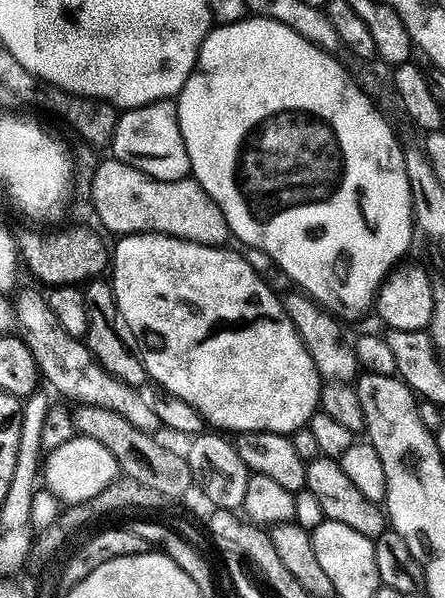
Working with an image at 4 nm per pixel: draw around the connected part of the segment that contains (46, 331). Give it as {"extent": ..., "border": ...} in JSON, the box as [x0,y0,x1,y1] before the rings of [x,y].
{"extent":[19,287,160,432],"border":[[[27,287],[19,295],[19,319],[27,330],[25,340],[31,347],[39,374],[48,379],[67,399],[76,399],[76,404],[88,403],[94,407],[104,407],[113,413],[121,413],[125,421],[129,421],[137,429],[154,432],[160,426],[157,416],[145,405],[142,394],[136,388],[125,385],[108,375],[91,355],[83,339],[69,337],[57,325],[57,317],[49,309],[44,292],[34,291]]]}

